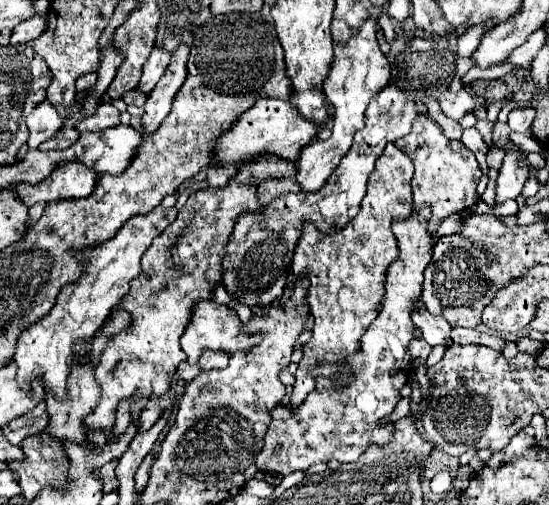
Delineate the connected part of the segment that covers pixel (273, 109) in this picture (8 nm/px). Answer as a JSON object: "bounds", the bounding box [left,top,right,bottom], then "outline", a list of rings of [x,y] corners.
{"bounds":[210,98,318,168],"outline":[[[262,98],[250,110],[246,110],[230,130],[224,130],[216,142],[216,150],[212,154],[210,166],[220,168],[224,162],[254,162],[258,156],[276,154],[282,160],[294,162],[302,146],[306,146],[318,132],[318,126],[304,120],[290,102],[284,100]]]}

